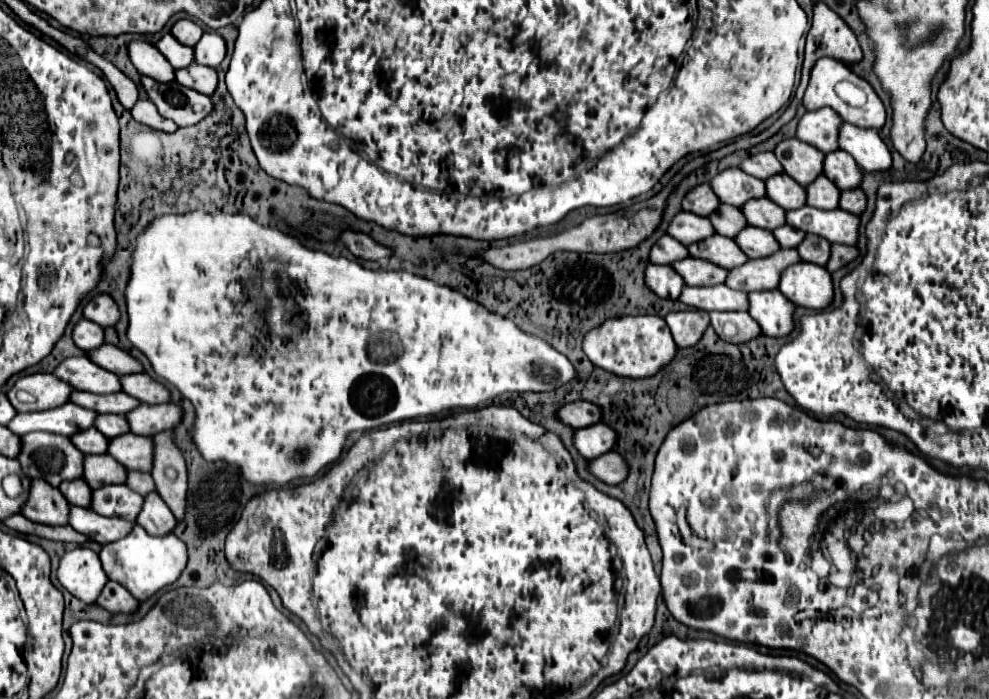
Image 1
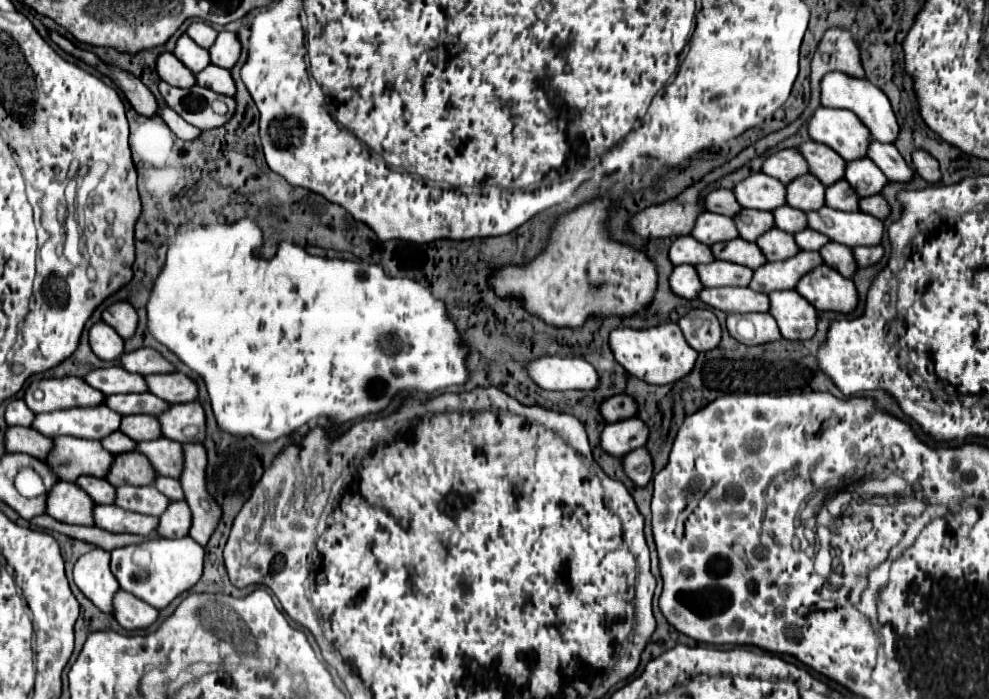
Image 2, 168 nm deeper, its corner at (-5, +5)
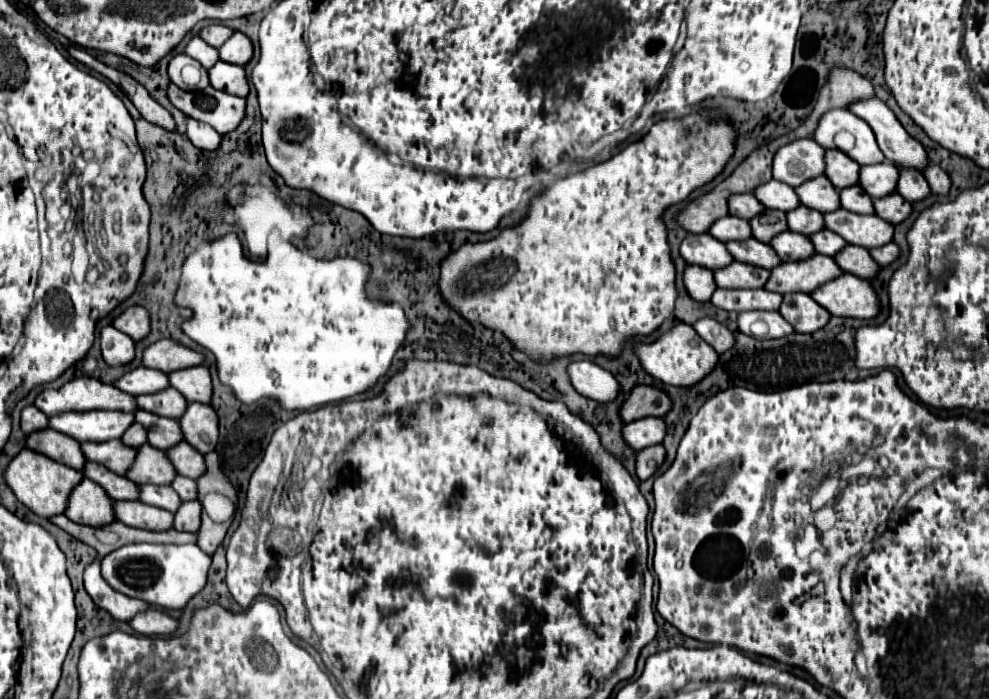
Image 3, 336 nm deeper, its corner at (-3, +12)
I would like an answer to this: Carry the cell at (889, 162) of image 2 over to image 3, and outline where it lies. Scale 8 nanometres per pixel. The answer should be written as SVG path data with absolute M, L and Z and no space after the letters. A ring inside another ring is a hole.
M898 166L898 172L900 172L900 178L898 178L898 188L896 190L908 202L922 200L930 194L930 186L928 186L928 182L926 182L926 178L920 170Z

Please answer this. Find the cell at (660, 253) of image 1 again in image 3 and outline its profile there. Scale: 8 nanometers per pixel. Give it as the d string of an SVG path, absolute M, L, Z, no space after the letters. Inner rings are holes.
M688 234L680 244L680 256L688 264L698 264L704 268L722 268L732 262L726 246L720 240L714 240L710 234Z

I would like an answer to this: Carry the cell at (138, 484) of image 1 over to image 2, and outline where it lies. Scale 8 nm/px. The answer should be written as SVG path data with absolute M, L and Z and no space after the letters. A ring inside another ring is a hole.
M158 477L156 479L156 489L160 491L160 493L164 493L168 499L172 499L172 501L182 501L184 499L184 491L182 491L182 485L180 485L180 481L178 479L172 479L172 477Z

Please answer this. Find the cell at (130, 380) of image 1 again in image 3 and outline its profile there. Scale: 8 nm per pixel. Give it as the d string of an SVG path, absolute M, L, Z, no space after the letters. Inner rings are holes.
M192 366L168 374L170 386L176 388L188 402L208 404L212 396L212 380L206 366Z

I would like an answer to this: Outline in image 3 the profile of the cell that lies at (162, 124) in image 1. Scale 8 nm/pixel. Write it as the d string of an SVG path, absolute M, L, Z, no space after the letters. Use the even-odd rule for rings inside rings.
M186 116L186 136L190 138L190 142L194 146L198 146L202 150L218 148L220 146L220 138L222 138L212 126L208 126L204 122L198 122L194 118L188 118L188 116Z

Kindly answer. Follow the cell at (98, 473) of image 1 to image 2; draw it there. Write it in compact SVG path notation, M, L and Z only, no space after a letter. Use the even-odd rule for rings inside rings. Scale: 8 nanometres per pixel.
M130 451L116 455L116 461L110 467L106 479L114 487L120 487L120 485L152 485L156 477L158 473L148 461L148 457L142 455L140 451Z

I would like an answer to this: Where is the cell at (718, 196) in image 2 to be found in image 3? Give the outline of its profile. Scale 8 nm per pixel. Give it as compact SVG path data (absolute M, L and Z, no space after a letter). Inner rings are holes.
M734 194L728 200L728 212L738 218L750 220L752 216L760 214L762 210L764 210L764 206L752 194Z

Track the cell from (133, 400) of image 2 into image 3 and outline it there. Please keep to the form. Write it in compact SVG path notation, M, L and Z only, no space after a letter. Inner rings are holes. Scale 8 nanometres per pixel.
M164 388L162 392L148 396L134 396L134 402L140 410L148 410L166 418L180 418L182 410L186 410L188 404L186 398L174 388Z

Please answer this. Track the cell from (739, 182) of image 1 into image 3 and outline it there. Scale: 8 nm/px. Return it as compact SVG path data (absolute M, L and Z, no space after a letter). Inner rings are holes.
M770 180L766 184L760 184L758 188L752 190L752 194L766 206L766 208L776 208L782 212L788 212L800 204L798 196L794 194L794 188L788 184L782 184L778 180Z

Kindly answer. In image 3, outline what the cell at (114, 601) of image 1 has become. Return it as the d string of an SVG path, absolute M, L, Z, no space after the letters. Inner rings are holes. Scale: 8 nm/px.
M150 606L142 612L138 612L130 620L130 626L140 634L152 636L152 634L170 634L170 632L174 632L178 628L178 622L170 614L160 612L154 606Z

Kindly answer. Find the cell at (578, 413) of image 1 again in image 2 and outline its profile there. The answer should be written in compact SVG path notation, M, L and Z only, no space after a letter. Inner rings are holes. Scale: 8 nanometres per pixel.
M616 395L616 397L610 397L602 403L602 415L606 419L606 423L616 423L616 421L622 421L622 419L630 419L630 417L636 417L638 413L638 403L630 397L630 395Z

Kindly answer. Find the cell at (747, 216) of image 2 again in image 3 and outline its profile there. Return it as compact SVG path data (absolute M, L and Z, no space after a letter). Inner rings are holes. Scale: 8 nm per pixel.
M764 210L762 214L750 218L752 236L760 242L770 242L772 236L784 232L786 226L786 214L782 210Z

